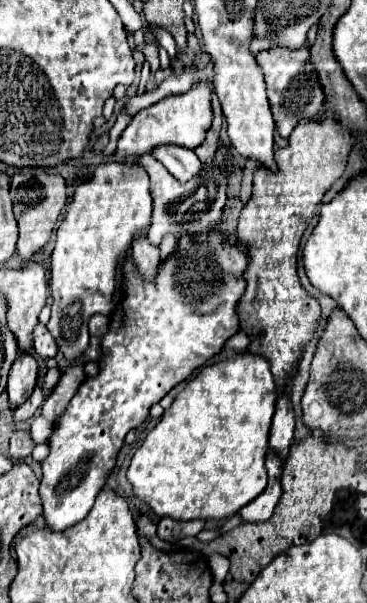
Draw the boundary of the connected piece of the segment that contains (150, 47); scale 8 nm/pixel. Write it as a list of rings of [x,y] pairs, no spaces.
[[[154,40],[146,42],[146,46],[144,46],[144,56],[146,56],[146,60],[148,60],[150,66],[152,66],[152,74],[156,74],[158,68],[160,68],[160,64],[158,64],[158,44],[156,44]]]

